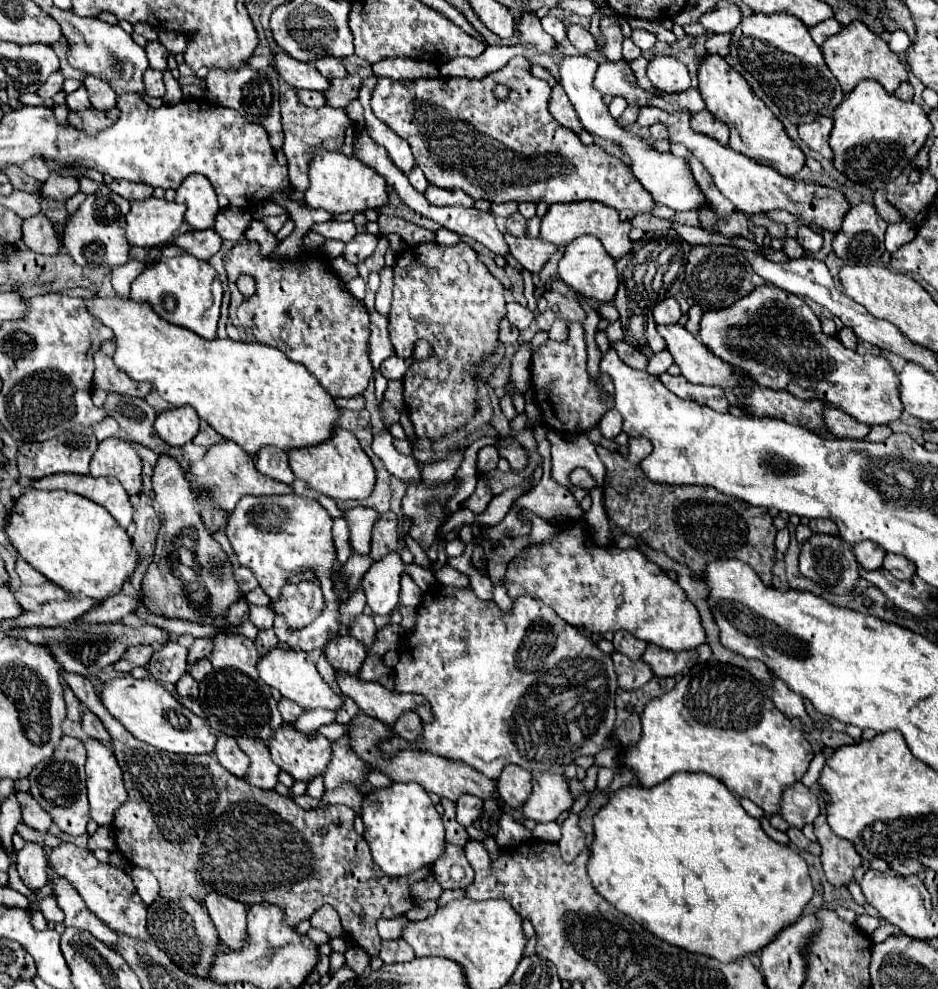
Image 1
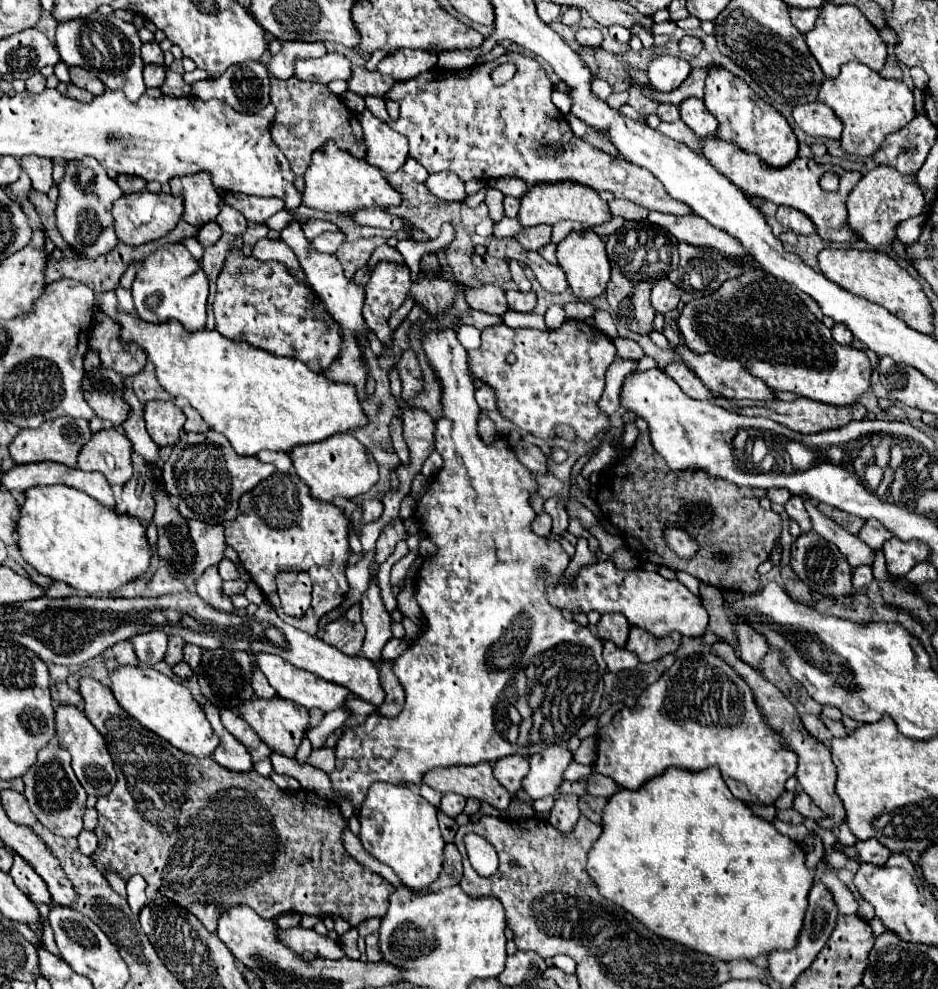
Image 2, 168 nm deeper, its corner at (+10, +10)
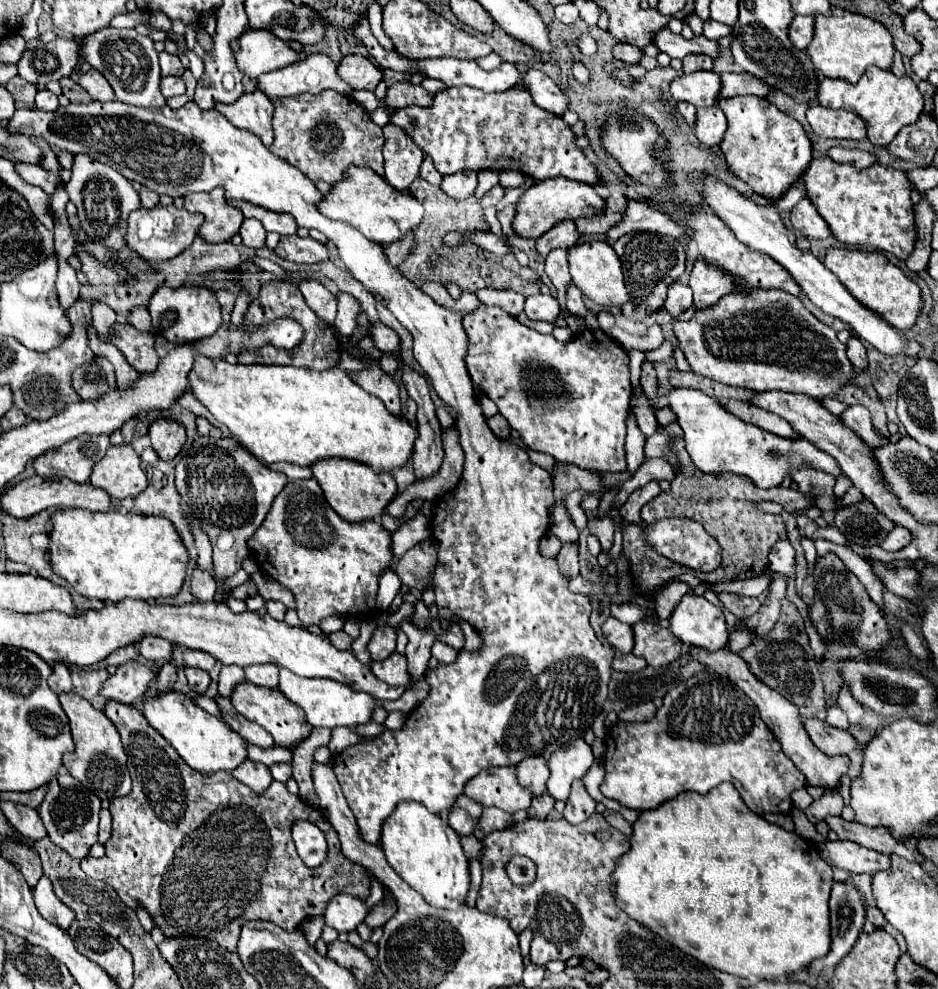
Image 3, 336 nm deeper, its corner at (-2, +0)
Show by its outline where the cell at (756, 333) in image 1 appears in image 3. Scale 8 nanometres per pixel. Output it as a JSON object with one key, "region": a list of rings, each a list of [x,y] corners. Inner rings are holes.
{"region":[[[738,290],[736,294],[728,294],[716,306],[696,310],[690,320],[674,322],[674,334],[678,338],[678,348],[684,352],[690,368],[696,374],[728,386],[758,392],[804,392],[806,396],[820,400],[822,396],[834,394],[854,378],[854,368],[846,356],[846,346],[836,338],[836,332],[806,310],[800,298],[782,290]]]}

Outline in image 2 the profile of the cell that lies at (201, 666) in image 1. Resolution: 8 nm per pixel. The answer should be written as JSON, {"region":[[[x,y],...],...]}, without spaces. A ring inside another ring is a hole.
{"region":[[[186,644],[184,646],[184,662],[190,668],[196,668],[200,664],[200,656],[202,656],[202,648],[194,646],[194,644]]]}

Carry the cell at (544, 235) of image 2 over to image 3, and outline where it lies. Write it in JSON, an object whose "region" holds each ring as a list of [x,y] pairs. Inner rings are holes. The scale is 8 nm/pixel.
{"region":[[[562,220],[536,240],[536,250],[538,254],[548,256],[554,248],[572,248],[578,242],[578,238],[580,238],[580,232],[576,230],[576,222]]]}

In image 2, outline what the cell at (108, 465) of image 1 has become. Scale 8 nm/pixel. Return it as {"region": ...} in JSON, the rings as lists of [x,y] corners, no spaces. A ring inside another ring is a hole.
{"region":[[[114,428],[100,430],[80,450],[78,468],[88,472],[98,470],[110,484],[126,484],[132,476],[130,454],[132,444],[124,434]]]}

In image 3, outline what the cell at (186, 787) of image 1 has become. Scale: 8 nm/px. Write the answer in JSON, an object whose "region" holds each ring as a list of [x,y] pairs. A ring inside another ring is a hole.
{"region":[[[108,702],[106,708],[104,708],[104,714],[112,720],[112,724],[118,728],[120,736],[122,736],[122,744],[124,744],[124,752],[128,756],[128,770],[130,770],[130,776],[132,776],[132,782],[134,782],[134,788],[130,794],[126,796],[120,796],[120,798],[112,798],[110,800],[110,814],[112,814],[112,836],[110,840],[104,844],[106,846],[106,854],[102,858],[84,858],[80,862],[84,874],[88,874],[90,878],[96,878],[96,880],[102,880],[106,882],[108,886],[112,886],[116,890],[116,894],[120,896],[120,900],[136,910],[136,908],[146,908],[148,914],[152,916],[152,920],[158,924],[158,928],[164,932],[166,938],[176,938],[176,932],[180,934],[186,934],[186,936],[198,936],[198,938],[206,938],[206,940],[214,940],[218,942],[222,948],[234,952],[236,950],[236,944],[238,944],[238,936],[240,936],[240,928],[250,922],[250,920],[266,920],[266,922],[272,922],[288,932],[294,932],[300,928],[300,924],[306,920],[306,918],[312,918],[312,916],[322,916],[324,914],[324,906],[328,904],[328,898],[334,898],[336,894],[340,892],[346,892],[346,894],[352,894],[360,900],[366,900],[370,896],[370,876],[366,872],[364,866],[360,864],[354,864],[350,862],[348,858],[344,858],[344,854],[340,854],[340,840],[338,840],[338,834],[336,830],[332,830],[332,824],[324,818],[324,814],[320,814],[320,808],[314,808],[314,806],[308,806],[304,800],[300,800],[300,796],[294,796],[288,792],[286,784],[282,782],[272,782],[272,786],[266,790],[266,794],[262,794],[260,798],[256,798],[256,794],[252,794],[242,782],[238,782],[232,774],[224,774],[224,772],[216,772],[216,774],[196,774],[178,754],[176,750],[172,750],[172,746],[164,740],[164,736],[160,736],[156,730],[152,730],[152,726],[144,720],[144,716],[134,708],[134,706],[128,706],[128,704],[120,704],[120,702]],[[296,820],[312,820],[318,828],[322,828],[324,836],[328,838],[328,856],[326,860],[318,866],[318,868],[308,868],[298,852],[296,852],[296,846],[292,842],[292,834],[290,834],[290,828]]]}

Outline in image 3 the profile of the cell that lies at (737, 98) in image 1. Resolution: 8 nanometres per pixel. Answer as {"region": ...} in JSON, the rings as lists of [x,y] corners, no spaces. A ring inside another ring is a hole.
{"region":[[[734,96],[720,100],[718,106],[728,118],[728,130],[720,142],[728,170],[756,194],[770,200],[782,198],[812,160],[812,144],[804,128],[764,98]]]}

